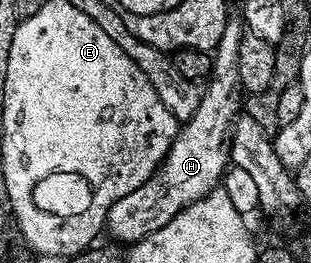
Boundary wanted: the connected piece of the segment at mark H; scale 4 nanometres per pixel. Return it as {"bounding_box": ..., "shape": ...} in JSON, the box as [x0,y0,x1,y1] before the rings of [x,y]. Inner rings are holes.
{"bounding_box":[106,19,246,246],"shape":[[[229,19],[226,30],[222,30],[222,42],[218,42],[215,53],[212,56],[212,77],[207,81],[203,89],[200,103],[196,106],[196,112],[190,119],[183,121],[182,127],[172,143],[170,150],[164,155],[160,167],[152,173],[152,176],[138,190],[126,194],[126,198],[118,198],[114,206],[110,206],[106,221],[106,232],[109,232],[116,241],[124,246],[132,246],[141,240],[145,240],[154,230],[162,230],[166,222],[170,222],[182,210],[186,210],[194,202],[204,199],[212,193],[212,189],[223,181],[226,169],[230,164],[229,140],[232,125],[236,123],[242,112],[242,89],[240,75],[238,74],[238,46],[242,42],[246,29],[239,19]]]}

